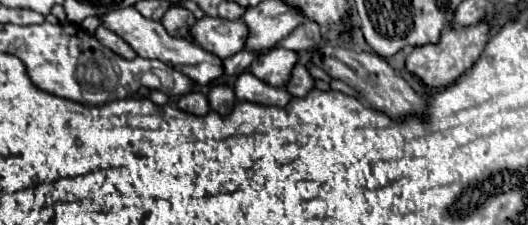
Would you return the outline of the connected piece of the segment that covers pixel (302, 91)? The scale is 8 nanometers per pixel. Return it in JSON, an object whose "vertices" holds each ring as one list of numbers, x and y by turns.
{"vertices":[[297,64,293,68,293,74,291,74,291,80,289,84,285,86,289,94,297,96,297,98,305,98,313,88,315,88,315,78,309,74,307,66,303,64]]}

